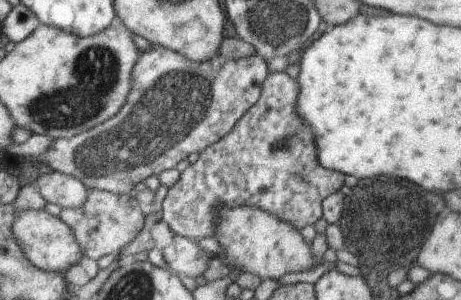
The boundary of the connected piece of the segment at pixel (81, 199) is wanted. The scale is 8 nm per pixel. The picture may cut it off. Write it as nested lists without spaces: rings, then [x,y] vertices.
[[[48,172],[36,180],[42,200],[58,204],[62,209],[80,209],[89,198],[86,186],[72,175]]]

